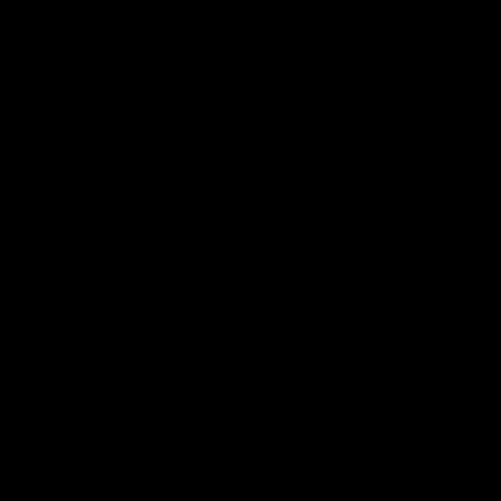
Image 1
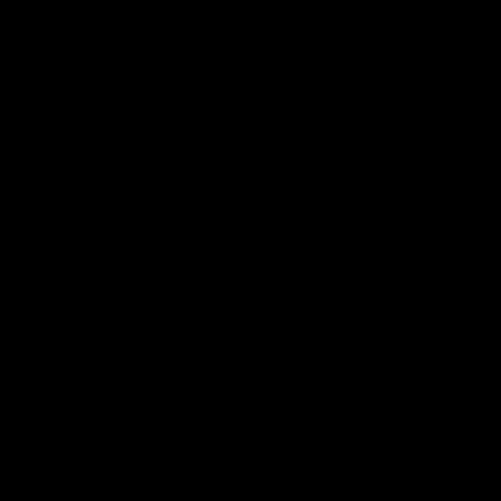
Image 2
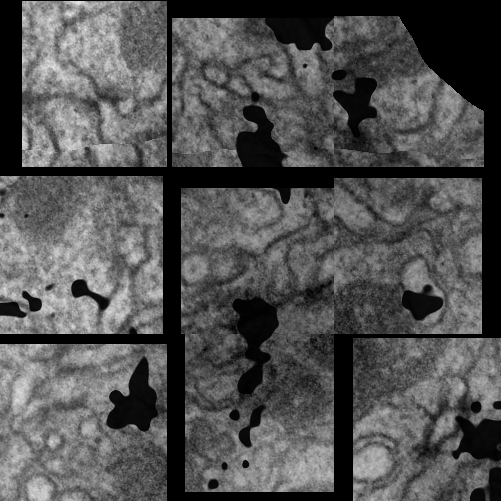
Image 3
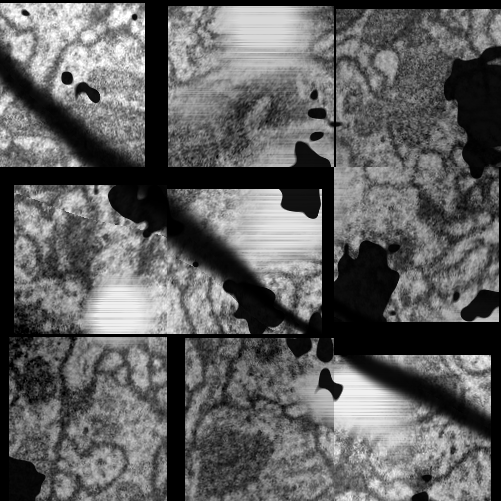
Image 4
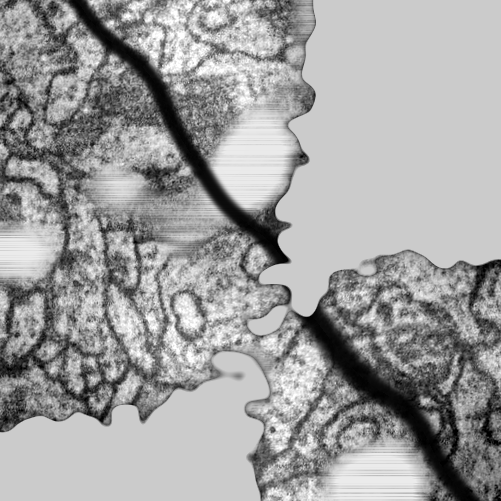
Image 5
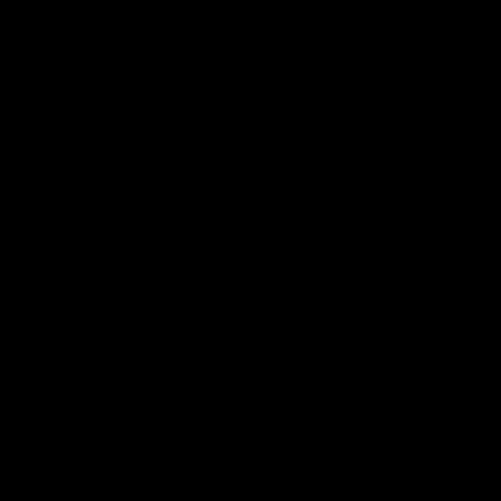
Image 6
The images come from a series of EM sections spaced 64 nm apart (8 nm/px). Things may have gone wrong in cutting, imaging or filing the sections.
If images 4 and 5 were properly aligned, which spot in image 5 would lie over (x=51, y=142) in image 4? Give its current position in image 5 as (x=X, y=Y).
(x=48, y=166)

